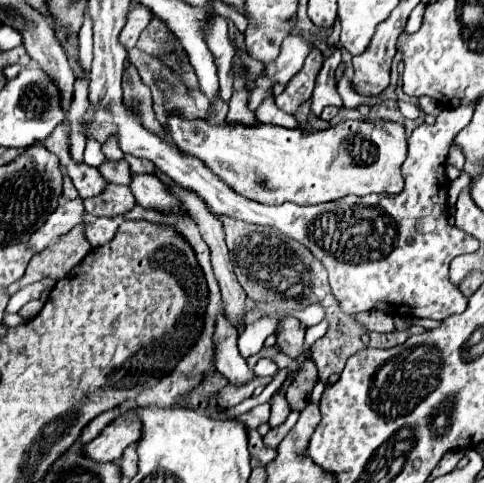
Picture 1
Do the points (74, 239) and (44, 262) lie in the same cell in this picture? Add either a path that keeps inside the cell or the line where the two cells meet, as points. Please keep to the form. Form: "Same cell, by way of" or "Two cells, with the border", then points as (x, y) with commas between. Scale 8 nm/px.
Same cell, by way of (59, 247)

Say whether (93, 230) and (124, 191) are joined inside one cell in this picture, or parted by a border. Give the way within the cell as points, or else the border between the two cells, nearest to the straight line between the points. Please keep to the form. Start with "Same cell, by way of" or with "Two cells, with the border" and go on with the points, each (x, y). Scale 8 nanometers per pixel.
Two cells, with the border (87, 215), (91, 215), (91, 217), (96, 218), (123, 217)

